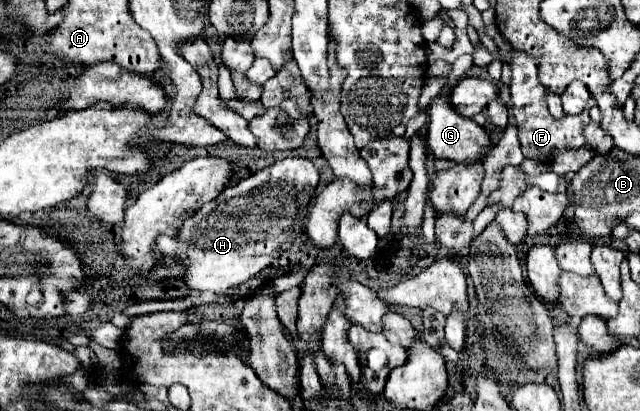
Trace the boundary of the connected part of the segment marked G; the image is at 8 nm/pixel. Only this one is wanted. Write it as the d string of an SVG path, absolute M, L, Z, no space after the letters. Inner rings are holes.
M437 96L429 104L429 132L427 132L429 150L437 158L449 158L459 162L475 162L485 154L485 146L489 146L489 134L475 124L471 118L463 118L451 104L449 96Z

